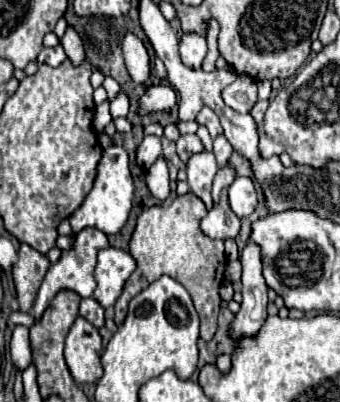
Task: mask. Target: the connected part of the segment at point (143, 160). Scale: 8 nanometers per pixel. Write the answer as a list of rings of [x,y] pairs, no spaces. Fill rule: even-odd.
[[[145,136],[137,148],[137,164],[147,170],[161,154],[161,140],[157,136]]]

